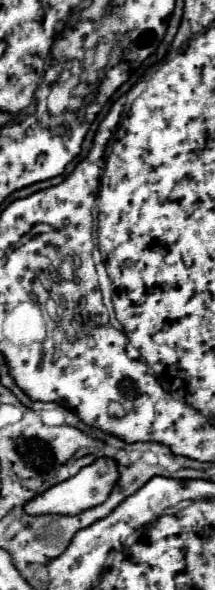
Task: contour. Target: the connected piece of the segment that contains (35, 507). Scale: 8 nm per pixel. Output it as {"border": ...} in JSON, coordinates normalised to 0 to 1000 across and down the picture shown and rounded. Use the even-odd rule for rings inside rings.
{"border":[[[456,778],[428,788],[381,792],[344,808],[233,825],[223,832],[167,839],[167,846],[140,846],[112,853],[112,866],[130,873],[363,873],[372,866],[409,866],[465,853],[493,849],[512,839],[530,819],[549,812],[549,795],[530,778]]]}

